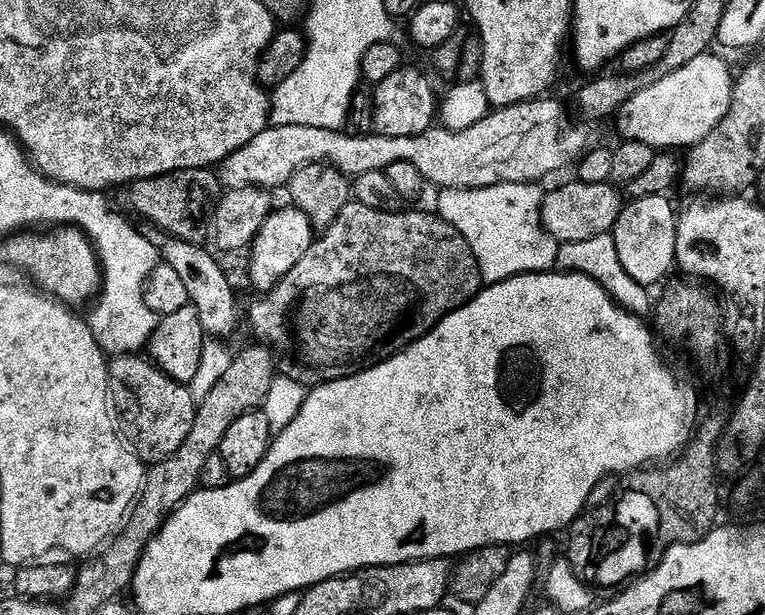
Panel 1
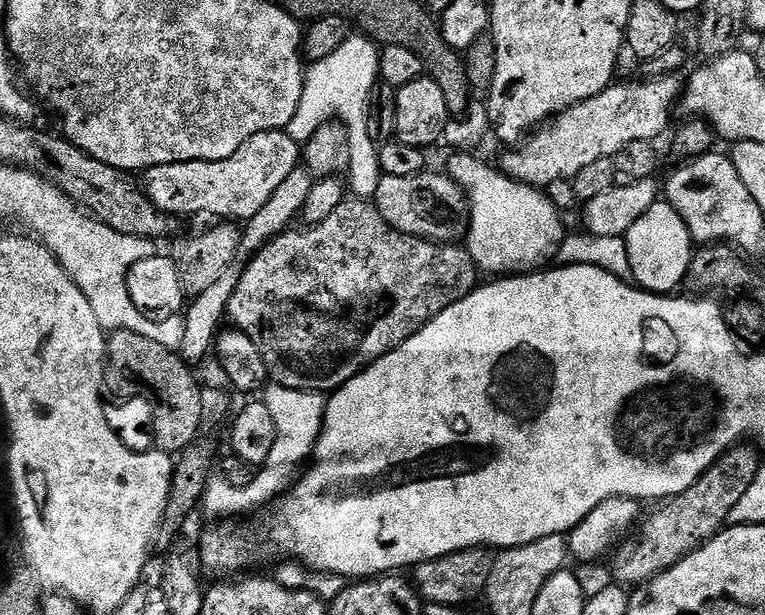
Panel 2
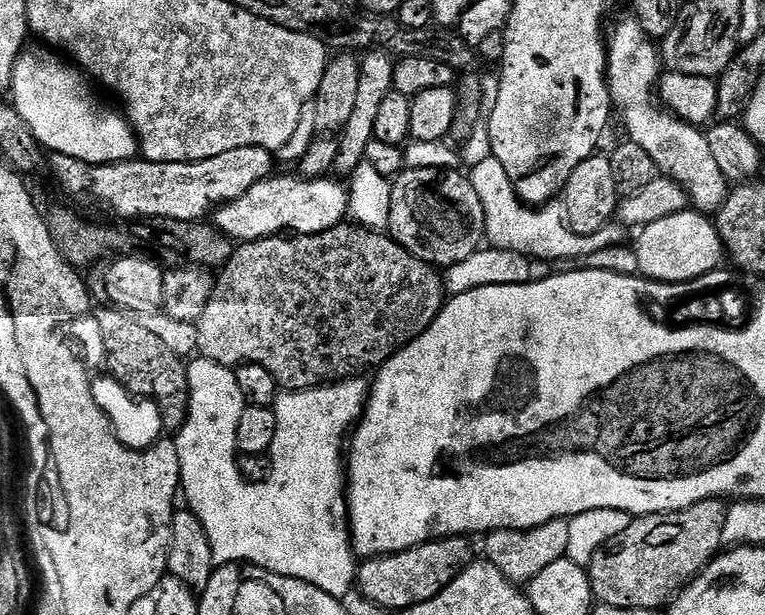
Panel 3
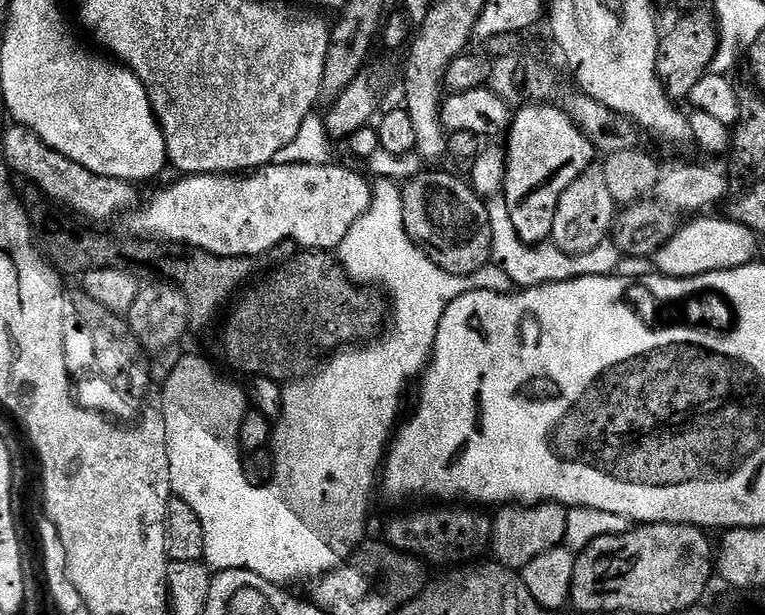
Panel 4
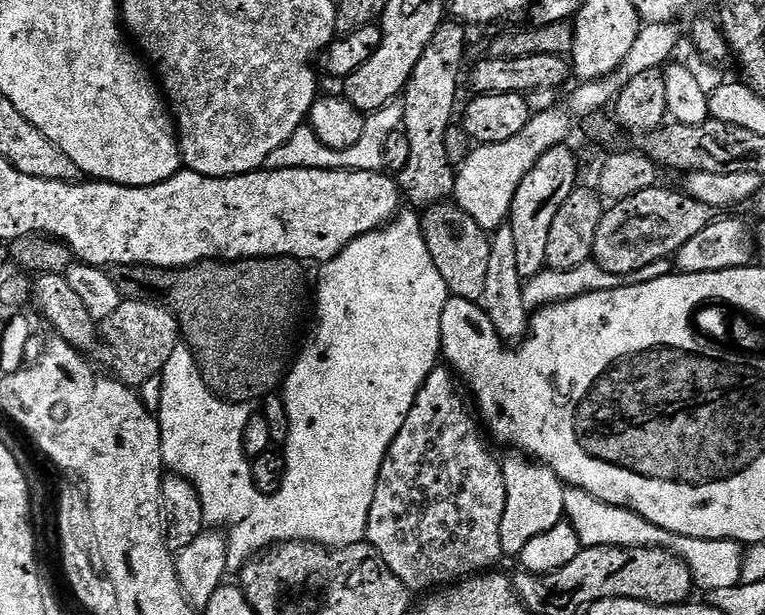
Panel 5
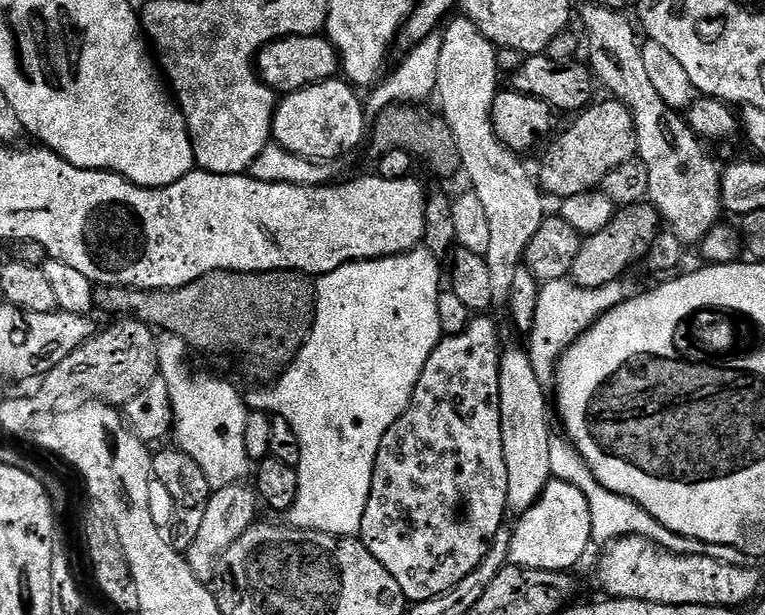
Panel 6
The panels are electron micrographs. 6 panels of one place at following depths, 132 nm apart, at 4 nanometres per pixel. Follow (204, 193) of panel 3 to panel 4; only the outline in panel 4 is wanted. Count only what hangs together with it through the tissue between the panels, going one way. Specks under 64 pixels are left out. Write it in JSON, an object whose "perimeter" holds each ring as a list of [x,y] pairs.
{"perimeter":[[[11,127],[4,132],[3,163],[7,164],[15,175],[17,172],[18,175],[25,176],[30,183],[37,184],[50,199],[65,204],[60,206],[65,209],[73,208],[68,210],[73,213],[81,212],[76,214],[81,217],[89,216],[92,220],[108,220],[119,212],[127,213],[137,207],[135,183],[94,174],[94,170],[86,170],[86,166],[78,166],[78,162],[66,158],[66,154],[58,154],[58,150],[46,146],[46,142],[42,142],[42,138],[38,138],[38,134],[34,134],[30,129]]]}

